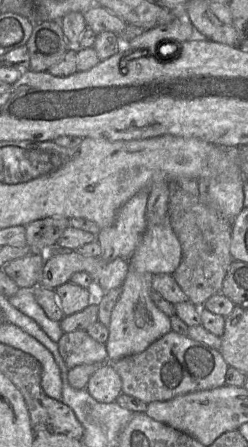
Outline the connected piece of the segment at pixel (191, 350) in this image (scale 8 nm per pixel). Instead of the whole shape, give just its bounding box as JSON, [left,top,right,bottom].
[107,330,228,403]

